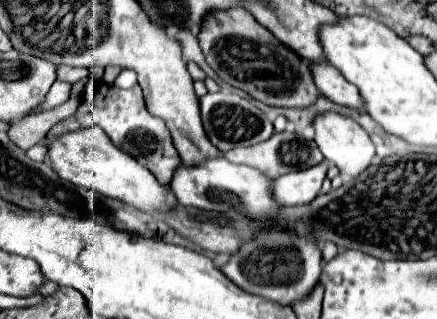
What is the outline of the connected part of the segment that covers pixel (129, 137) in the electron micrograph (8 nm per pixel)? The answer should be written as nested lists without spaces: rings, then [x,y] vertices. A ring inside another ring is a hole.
[[[90,77],[78,111],[72,117],[54,125],[46,135],[46,143],[52,141],[52,137],[58,137],[60,133],[86,129],[92,125],[102,127],[104,133],[114,141],[114,145],[118,145],[120,149],[124,149],[126,153],[136,157],[144,167],[148,167],[158,177],[158,181],[162,185],[170,183],[170,177],[172,177],[176,165],[180,163],[180,157],[170,141],[170,131],[168,131],[166,123],[160,117],[154,117],[148,113],[142,89],[138,85],[132,89],[118,89],[114,83],[104,83],[102,79]]]

